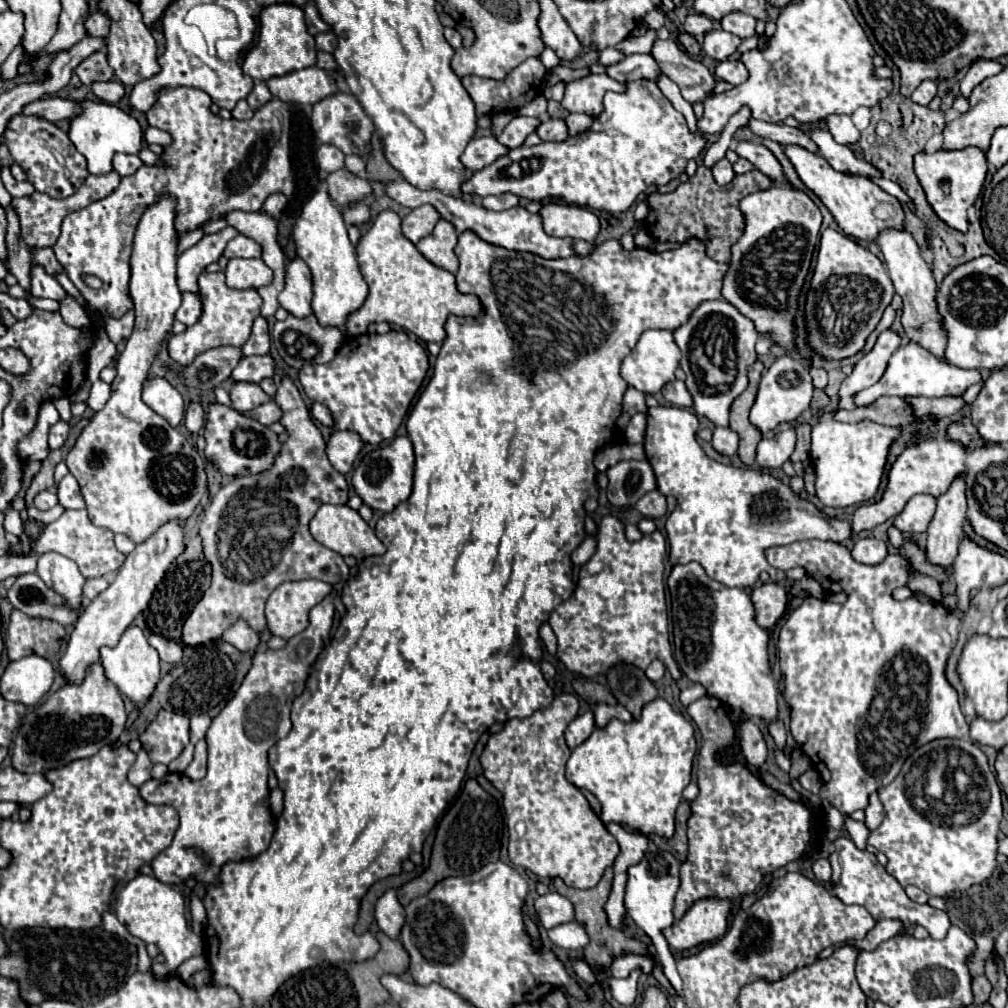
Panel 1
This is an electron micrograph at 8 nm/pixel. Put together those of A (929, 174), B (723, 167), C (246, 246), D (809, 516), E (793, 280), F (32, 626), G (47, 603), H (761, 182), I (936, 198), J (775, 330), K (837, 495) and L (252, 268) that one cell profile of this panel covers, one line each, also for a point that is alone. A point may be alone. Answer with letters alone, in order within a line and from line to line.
A I
B
C
D
E J
F
G
H
K
L

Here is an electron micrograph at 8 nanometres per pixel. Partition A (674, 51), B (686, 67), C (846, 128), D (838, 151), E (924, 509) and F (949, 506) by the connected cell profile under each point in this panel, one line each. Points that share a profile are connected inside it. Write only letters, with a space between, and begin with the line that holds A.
A B
C
D
E
F

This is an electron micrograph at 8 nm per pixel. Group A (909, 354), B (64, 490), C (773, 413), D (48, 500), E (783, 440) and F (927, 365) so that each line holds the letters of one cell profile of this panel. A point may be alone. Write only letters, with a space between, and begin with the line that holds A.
A F
B
C
D
E

